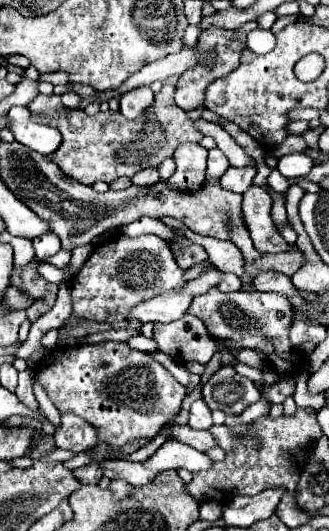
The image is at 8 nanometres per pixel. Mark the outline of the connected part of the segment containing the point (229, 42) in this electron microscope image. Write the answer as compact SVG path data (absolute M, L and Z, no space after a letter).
M210 27L210 31L206 31L206 35L200 35L198 43L194 47L194 51L198 51L198 63L180 75L178 85L176 85L176 95L174 95L176 105L184 111L202 107L204 91L208 89L208 85L214 83L216 79L228 75L230 71L234 71L234 67L238 67L238 63L240 63L240 55L244 49L246 49L246 45L238 37L234 37L234 31L218 31L218 27Z

